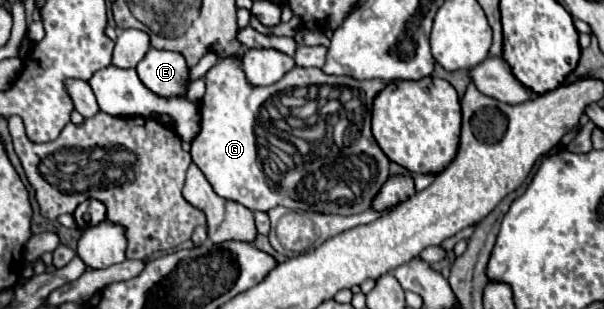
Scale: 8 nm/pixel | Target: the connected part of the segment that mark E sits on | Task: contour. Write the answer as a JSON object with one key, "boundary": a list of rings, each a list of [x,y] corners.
{"boundary":[[[151,48],[137,64],[139,80],[161,98],[185,98],[189,80],[189,66],[179,52]]]}

